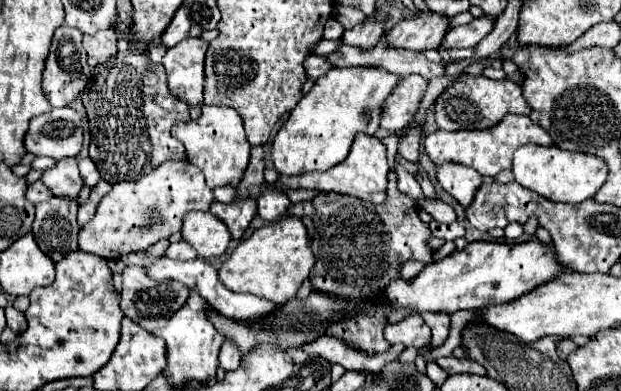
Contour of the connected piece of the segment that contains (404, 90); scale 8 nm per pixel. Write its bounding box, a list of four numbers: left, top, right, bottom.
[381,75,427,133]

